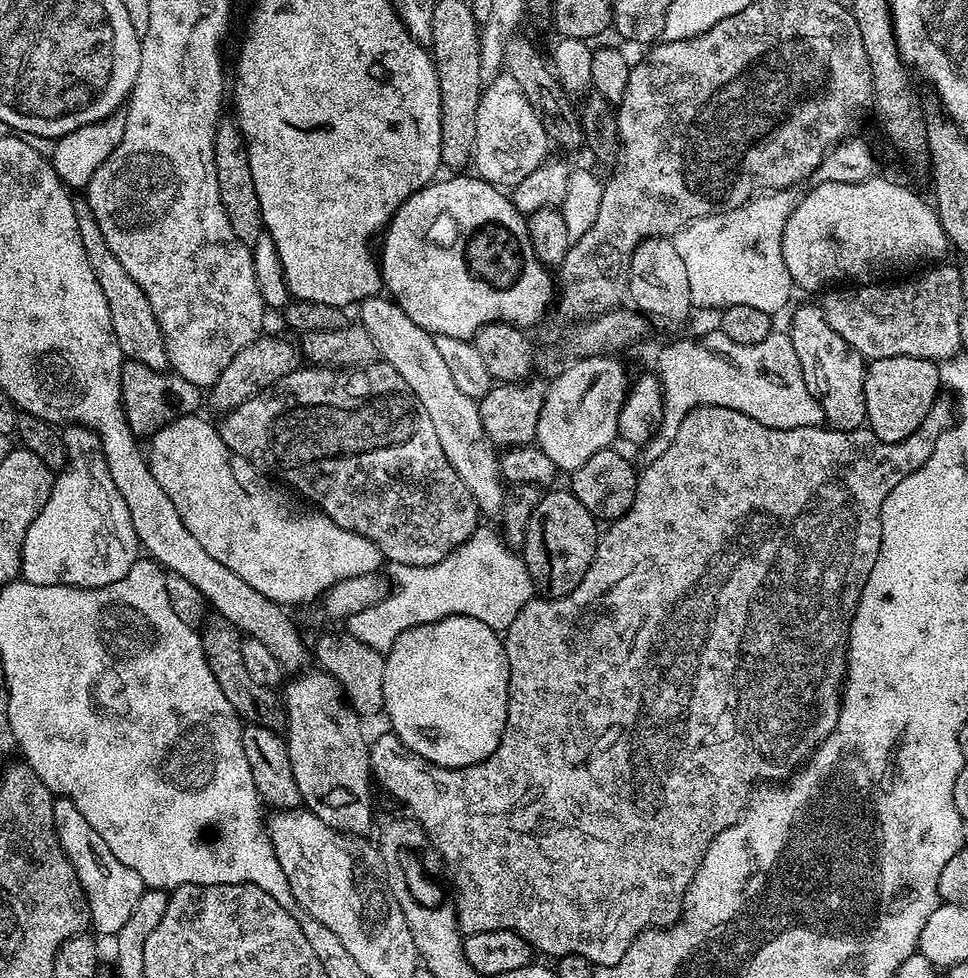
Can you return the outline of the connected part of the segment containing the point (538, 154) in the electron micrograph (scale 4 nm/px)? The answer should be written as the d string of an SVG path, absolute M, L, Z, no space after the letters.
M501 74L485 87L484 94L480 98L478 106L478 138L476 139L476 155L474 157L474 168L480 179L490 184L499 186L504 190L516 187L526 174L538 170L542 161L549 159L550 141L542 122L538 122L538 114L534 114L534 106L526 102L526 94L518 87L518 82L506 74Z

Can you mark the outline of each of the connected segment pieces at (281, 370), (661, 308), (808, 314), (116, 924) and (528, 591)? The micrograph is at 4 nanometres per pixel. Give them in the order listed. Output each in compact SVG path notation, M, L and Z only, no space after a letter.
M261 334L254 342L242 346L242 350L238 350L238 354L234 354L230 366L226 366L226 370L222 370L222 374L218 374L212 387L207 389L206 404L209 404L214 411L220 412L219 414L233 412L235 408L242 406L242 402L254 398L264 389L274 386L274 382L286 378L286 374L296 371L301 364L302 353L295 343L291 344L290 341L283 340L280 336Z
M652 236L636 247L630 262L628 296L633 300L631 303L645 317L653 321L661 320L664 324L680 324L687 318L688 311L693 311L686 265L682 262L682 258L678 258L678 250L671 239Z
M804 304L792 316L790 335L794 342L794 350L798 354L798 366L802 366L802 378L806 378L808 389L814 394L818 406L822 406L824 419L837 432L849 432L855 428L865 427L866 414L866 357L858 354L826 322L823 307Z
M56 798L53 799L52 805L56 837L66 858L70 858L74 874L78 874L78 882L82 882L82 890L88 899L91 931L97 937L115 938L118 930L122 930L122 925L130 919L134 906L138 906L138 898L142 898L146 886L142 878L138 878L138 874L130 870L130 866L122 866L122 862L114 858L110 846L106 846L106 842L102 842L98 835L98 830L94 830L94 826L90 826L90 822L82 818L82 810L78 810L74 802Z
M484 524L477 525L472 536L466 542L456 547L446 558L436 564L406 566L405 563L390 562L387 567L387 575L394 585L388 596L382 602L370 606L369 609L348 617L344 624L347 635L360 642L365 642L371 649L385 654L406 630L450 616L468 616L485 622L486 626L490 626L496 631L507 631L511 622L514 622L514 618L518 616L518 611L522 610L522 606L532 600L536 594L535 584L530 578L523 557L520 557L504 543L503 537L497 529L495 531Z

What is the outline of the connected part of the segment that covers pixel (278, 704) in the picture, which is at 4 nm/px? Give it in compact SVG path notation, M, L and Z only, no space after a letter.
M208 614L205 615L199 634L204 653L210 662L210 670L214 670L214 678L218 678L218 686L222 686L222 694L226 694L226 702L234 706L241 721L250 724L265 724L268 728L277 730L283 729L286 717L281 697L273 689L254 682L254 678L246 674L246 665L242 663L242 650L240 649L242 633L226 618Z

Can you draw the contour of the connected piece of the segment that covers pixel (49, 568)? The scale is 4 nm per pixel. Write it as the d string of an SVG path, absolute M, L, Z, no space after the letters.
M70 424L63 429L62 439L64 448L68 451L68 463L53 479L52 493L46 502L46 506L42 506L38 518L34 518L34 522L30 522L30 530L26 530L26 538L22 542L22 552L20 554L20 576L25 580L29 580L34 586L58 586L59 584L62 586L74 586L75 588L110 586L110 582L118 582L118 578L126 578L130 566L134 566L134 562L138 559L138 541L134 534L134 526L130 522L130 510L126 506L122 494L118 494L118 490L110 478L108 463L104 457L104 447L100 444L98 433L85 428L83 424Z

